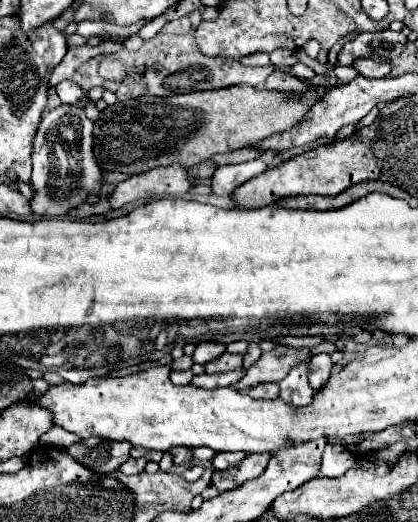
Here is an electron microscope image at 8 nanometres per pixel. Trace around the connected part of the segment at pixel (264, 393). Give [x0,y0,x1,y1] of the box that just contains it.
[247,383,279,399]

